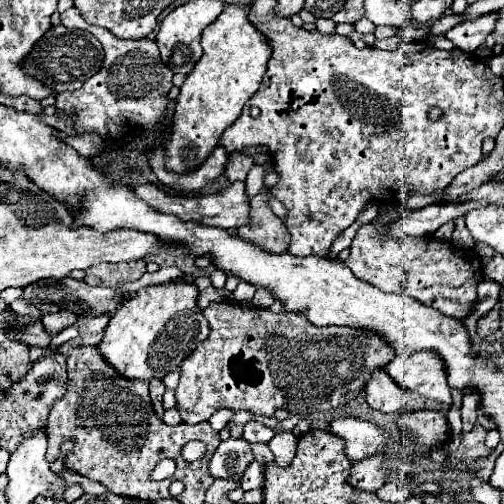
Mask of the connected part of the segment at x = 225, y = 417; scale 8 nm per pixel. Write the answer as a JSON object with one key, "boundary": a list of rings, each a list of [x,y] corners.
{"boundary":[[[218,409],[212,417],[210,417],[210,425],[212,425],[212,429],[214,431],[222,431],[226,425],[228,425],[228,421],[234,417],[234,409]]]}

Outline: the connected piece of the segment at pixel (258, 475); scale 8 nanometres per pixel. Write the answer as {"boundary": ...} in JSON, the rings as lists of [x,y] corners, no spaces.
{"boundary":[[[252,461],[242,477],[242,489],[250,491],[250,489],[260,489],[264,483],[264,465],[258,461]]]}

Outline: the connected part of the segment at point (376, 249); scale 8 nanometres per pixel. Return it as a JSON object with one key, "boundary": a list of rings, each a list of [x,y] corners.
{"boundary":[[[368,223],[358,229],[344,265],[360,281],[372,283],[386,293],[406,293],[456,319],[464,319],[470,313],[476,301],[476,285],[482,279],[482,261],[478,253],[458,249],[450,241],[440,241],[434,235],[392,239],[388,237],[386,223]]]}

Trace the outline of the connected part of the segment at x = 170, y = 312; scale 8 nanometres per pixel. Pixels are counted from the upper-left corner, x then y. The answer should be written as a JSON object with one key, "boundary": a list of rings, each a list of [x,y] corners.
{"boundary":[[[184,277],[180,281],[170,281],[164,285],[142,287],[140,291],[136,291],[136,295],[126,299],[116,309],[104,331],[104,339],[98,345],[104,359],[108,359],[108,363],[112,363],[112,367],[116,367],[116,371],[120,371],[128,379],[144,379],[144,381],[150,381],[152,377],[162,379],[168,371],[176,369],[208,337],[210,331],[208,319],[198,307],[198,293],[200,291],[190,277]]]}

